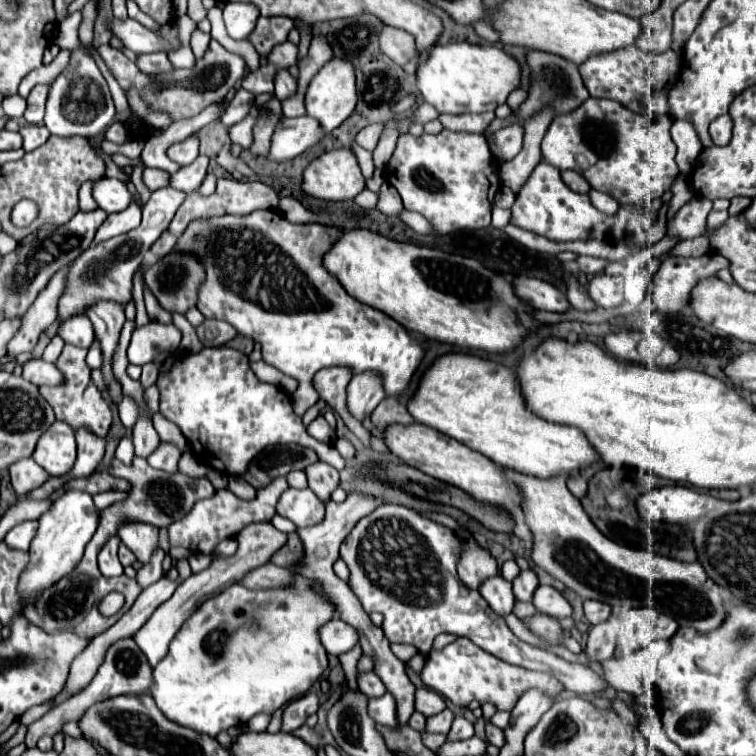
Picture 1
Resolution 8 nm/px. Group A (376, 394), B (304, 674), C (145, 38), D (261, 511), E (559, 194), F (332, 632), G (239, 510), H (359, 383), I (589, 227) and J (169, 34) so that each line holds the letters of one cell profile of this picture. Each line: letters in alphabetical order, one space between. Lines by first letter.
A H
B
C J
D G
E I
F

